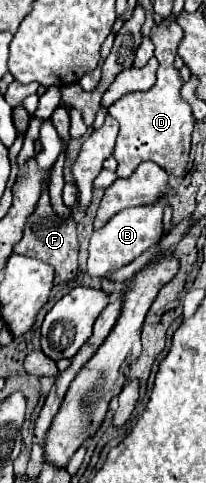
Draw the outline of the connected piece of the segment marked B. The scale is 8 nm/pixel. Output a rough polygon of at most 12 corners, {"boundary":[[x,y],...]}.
{"boundary":[[168,200],[126,208],[96,230],[88,274],[126,266],[164,234]]}

